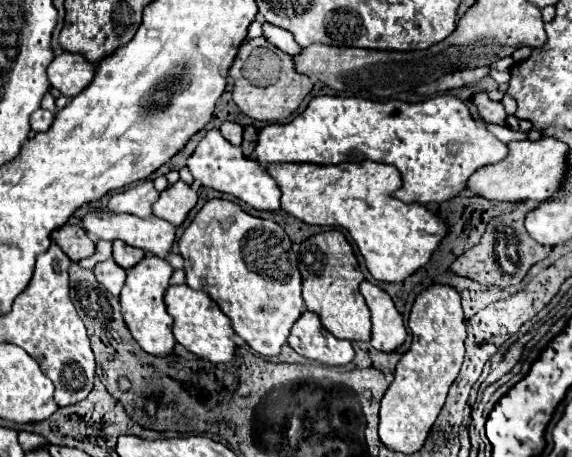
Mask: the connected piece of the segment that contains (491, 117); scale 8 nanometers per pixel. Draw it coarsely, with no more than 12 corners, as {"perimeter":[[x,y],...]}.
{"perimeter":[[486,93],[474,95],[480,117],[486,123],[506,127],[502,103]]}

